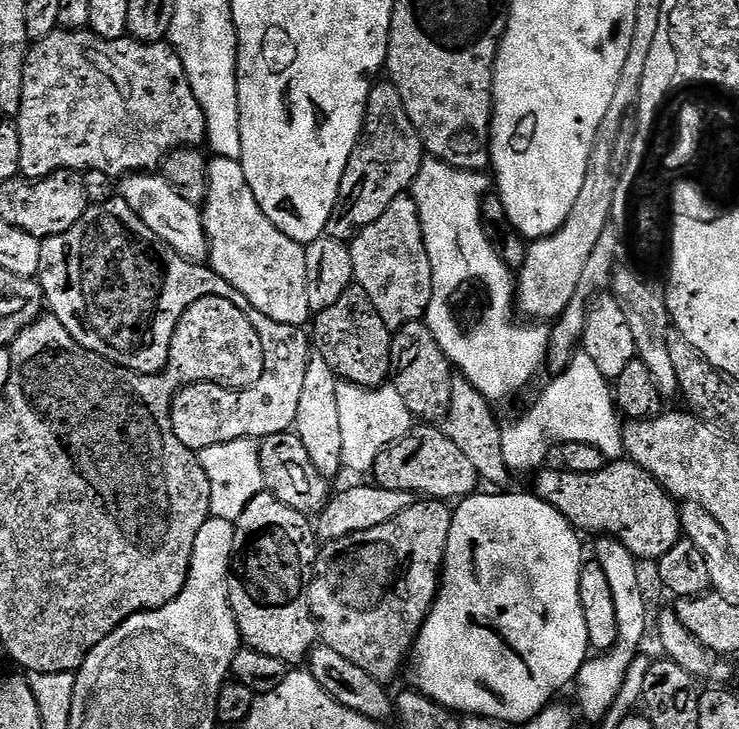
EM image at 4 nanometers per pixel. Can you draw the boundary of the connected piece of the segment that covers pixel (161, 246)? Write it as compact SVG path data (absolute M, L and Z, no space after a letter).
M113 198L89 206L66 234L52 236L41 243L42 262L38 283L47 311L70 330L70 338L86 350L110 362L139 372L141 376L155 376L168 367L168 353L172 347L172 332L184 311L198 298L217 296L233 299L230 282L222 278L207 263L187 260L168 244L162 243L130 210L124 200Z

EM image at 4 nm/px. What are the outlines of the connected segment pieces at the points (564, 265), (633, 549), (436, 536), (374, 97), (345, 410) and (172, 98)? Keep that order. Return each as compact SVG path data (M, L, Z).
M621 86L614 94L610 110L606 110L606 118L602 118L602 126L598 126L586 170L586 182L582 182L578 202L574 202L566 222L554 235L544 236L541 240L528 244L528 257L514 280L514 300L519 311L521 308L528 315L525 317L533 321L552 322L564 313L578 290L578 281L582 279L586 262L590 262L590 254L594 254L594 250L605 239L604 227L613 219L612 182L618 177L614 171L612 144L616 144L616 131L620 128L620 120L624 120L624 112L628 112L628 104L635 101L637 97L632 92L627 92L627 87Z
M614 460L605 463L596 473L572 473L556 466L547 468L535 473L534 495L554 506L581 533L600 532L596 534L620 540L640 562L660 561L662 554L682 538L677 501L634 461Z
M424 498L402 510L396 518L390 518L390 522L374 526L374 530L362 530L346 538L327 541L321 547L324 549L315 553L306 595L319 639L330 646L330 650L342 654L342 658L354 662L354 666L366 670L370 678L389 682L399 674L403 664L405 667L416 643L416 635L420 633L440 589L452 514L453 509L445 501Z
M391 82L380 83L373 83L368 95L360 141L356 143L356 149L350 154L348 165L342 174L338 202L330 214L327 235L336 240L351 241L360 229L370 226L370 222L382 218L386 206L390 206L390 202L394 202L394 198L405 195L411 189L412 184L416 181L418 170L424 165L426 159L424 143L418 138L418 134L406 114L406 106L402 106L402 94L398 94L398 90Z
M340 382L336 385L336 394L338 426L342 428L342 465L352 472L367 473L384 448L389 448L413 428L414 417L391 386L359 388L357 384Z
M53 30L40 36L37 44L33 43L24 57L24 81L22 82L22 102L20 114L14 123L20 135L20 176L25 180L40 180L51 172L61 170L102 170L113 178L123 178L129 174L144 174L156 170L164 163L165 156L181 146L200 146L208 135L208 123L202 106L194 94L186 70L178 54L167 42L143 44L141 40L125 38L123 40L103 40L90 30Z

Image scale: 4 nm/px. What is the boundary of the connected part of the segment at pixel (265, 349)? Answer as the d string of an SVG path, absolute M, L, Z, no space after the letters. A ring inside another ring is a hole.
M248 308L247 314L252 325L258 330L258 338L262 338L262 378L258 378L258 382L247 385L243 390L233 390L216 382L192 382L181 387L172 398L172 429L176 440L182 442L182 446L186 446L191 452L199 454L207 447L234 442L236 439L263 438L270 434L287 432L295 425L298 397L302 394L302 378L306 376L310 355L309 333L303 327L295 328L289 324L274 322L274 318L266 318L266 314L253 308Z

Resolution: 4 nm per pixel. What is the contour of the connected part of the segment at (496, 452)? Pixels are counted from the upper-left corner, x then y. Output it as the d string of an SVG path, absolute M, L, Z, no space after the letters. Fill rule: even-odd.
M459 374L453 375L451 380L450 404L444 419L441 421L441 432L450 438L450 442L457 446L481 478L483 483L494 484L496 488L504 488L512 474L505 466L502 457L501 434L503 429L497 424L491 408L491 403L485 399L474 386L470 385L468 379Z

